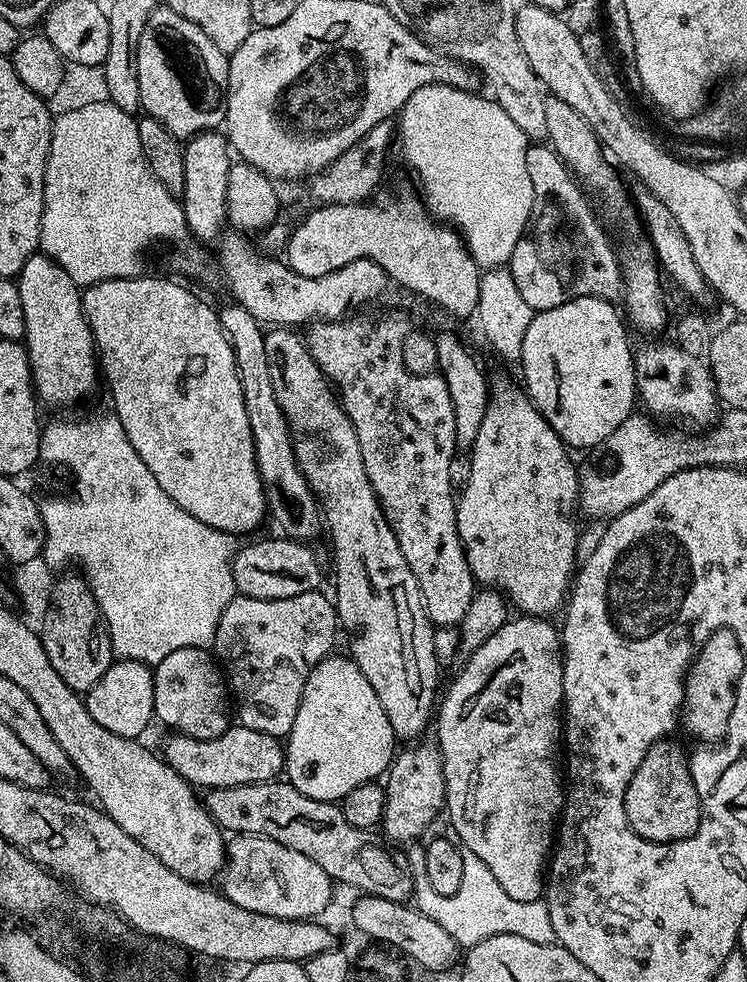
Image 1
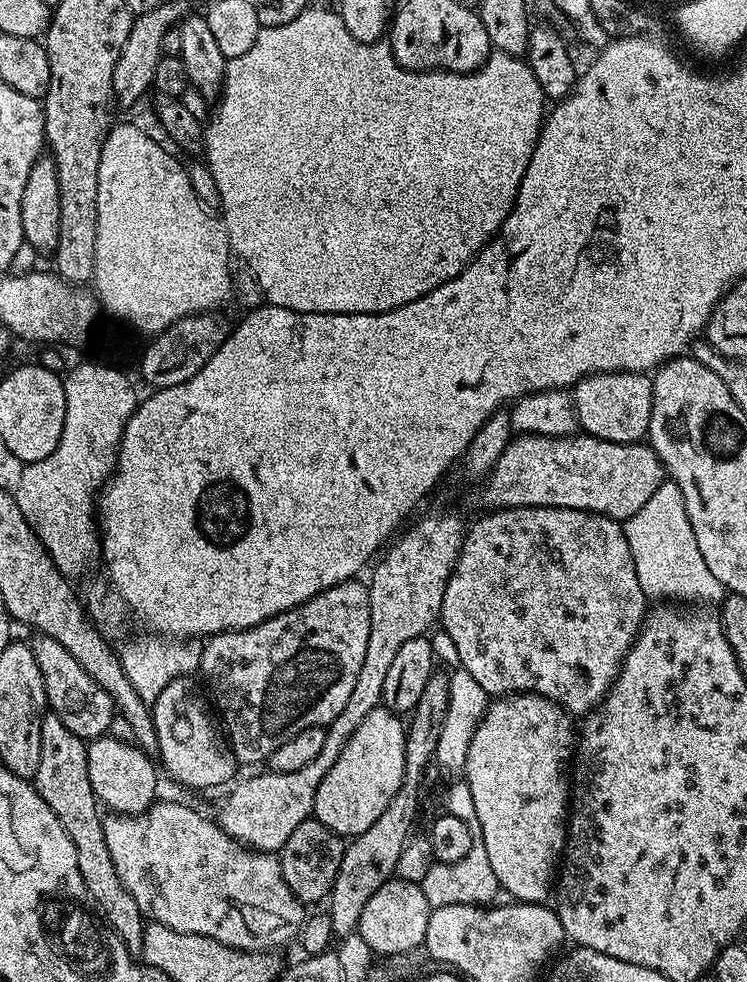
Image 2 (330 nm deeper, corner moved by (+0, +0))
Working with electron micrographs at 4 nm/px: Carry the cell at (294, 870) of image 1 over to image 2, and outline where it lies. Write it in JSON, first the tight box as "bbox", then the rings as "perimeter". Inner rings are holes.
{"bbox":[103,800,306,952],"perimeter":[[[164,800],[153,802],[147,810],[140,812],[137,816],[122,816],[119,814],[108,814],[103,817],[103,827],[106,836],[107,849],[110,850],[111,861],[121,878],[123,886],[134,896],[145,921],[170,926],[170,930],[178,930],[186,934],[202,934],[206,938],[214,938],[231,948],[237,948],[243,952],[270,952],[280,950],[283,944],[288,944],[300,935],[300,928],[304,924],[306,915],[305,905],[292,893],[290,886],[286,886],[286,878],[282,878],[282,866],[279,855],[271,852],[257,852],[255,848],[246,848],[239,844],[234,838],[226,835],[213,819],[207,820],[200,812],[179,804],[176,800]]]}

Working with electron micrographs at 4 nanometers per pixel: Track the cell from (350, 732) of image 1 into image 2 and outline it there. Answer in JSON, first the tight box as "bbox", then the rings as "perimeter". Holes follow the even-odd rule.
{"bbox":[312,706,405,838],"perimeter":[[[383,706],[370,710],[370,714],[362,718],[358,730],[350,734],[350,742],[346,742],[342,754],[338,754],[338,762],[334,762],[326,778],[322,778],[312,807],[315,819],[341,838],[351,838],[370,830],[386,806],[390,806],[394,794],[398,794],[405,766],[405,721]]]}

